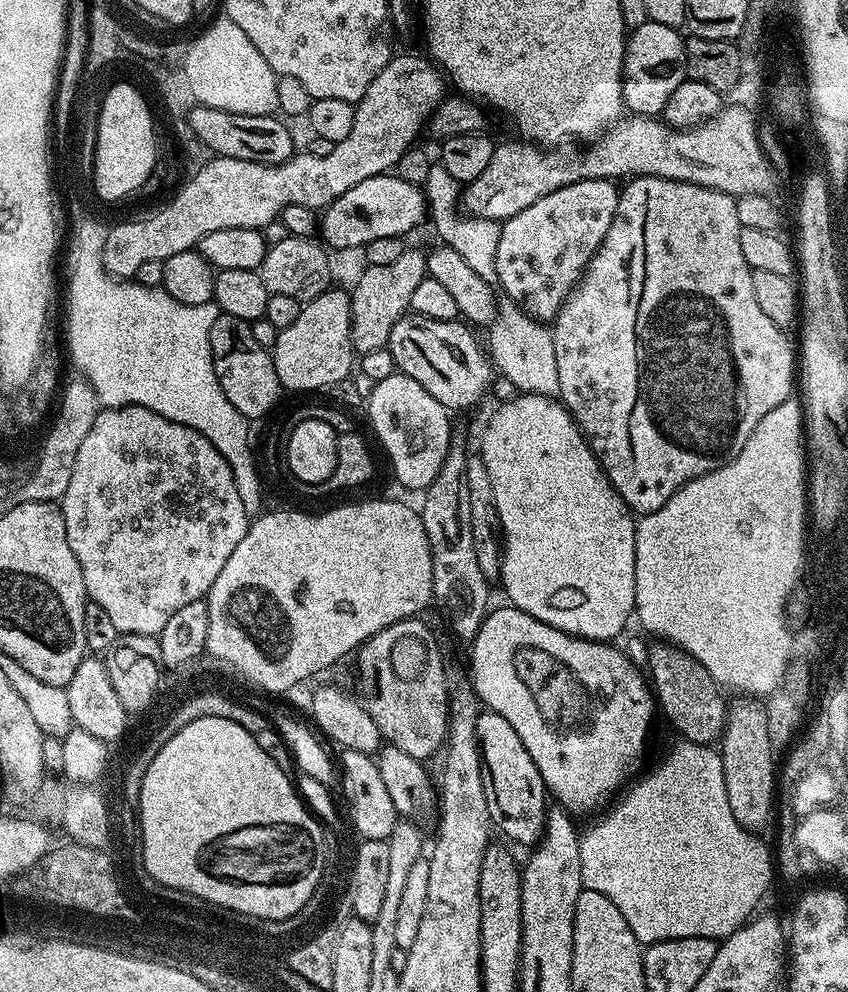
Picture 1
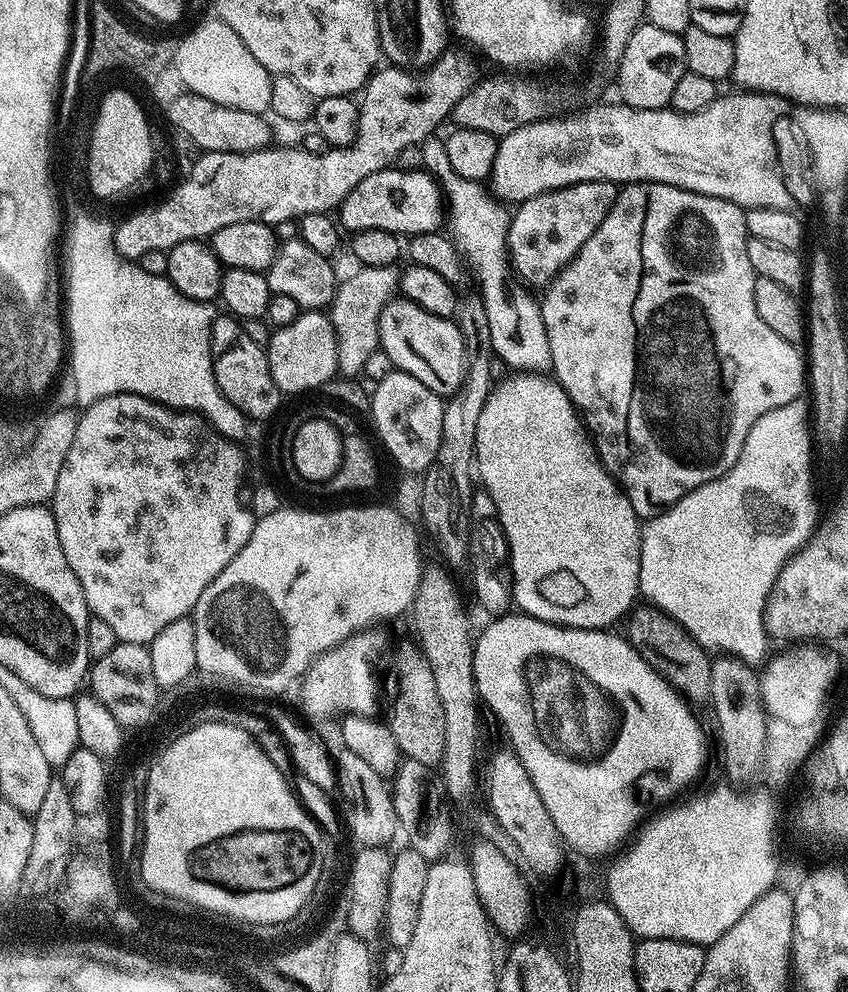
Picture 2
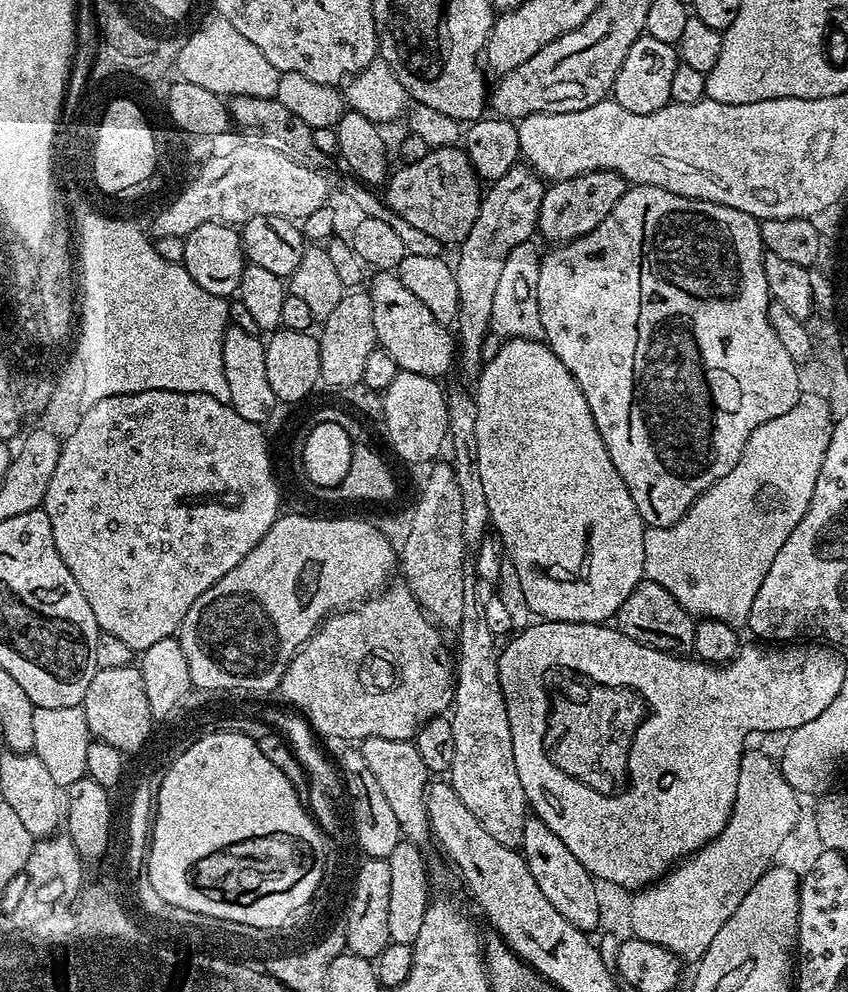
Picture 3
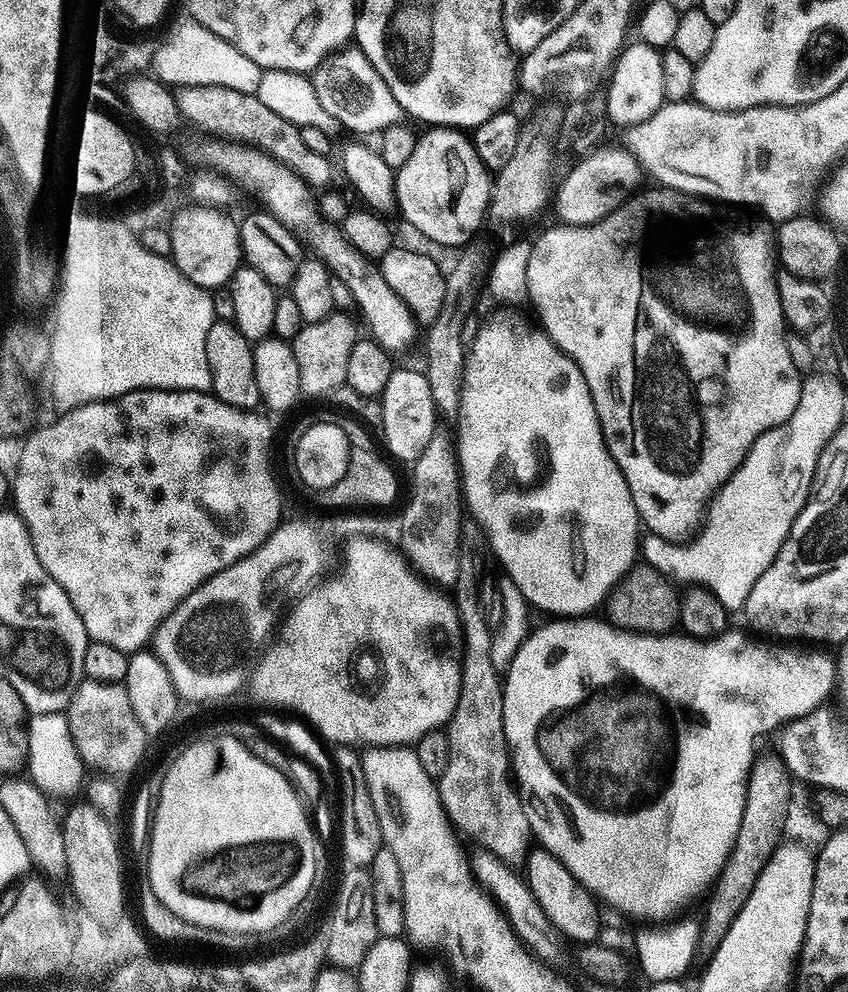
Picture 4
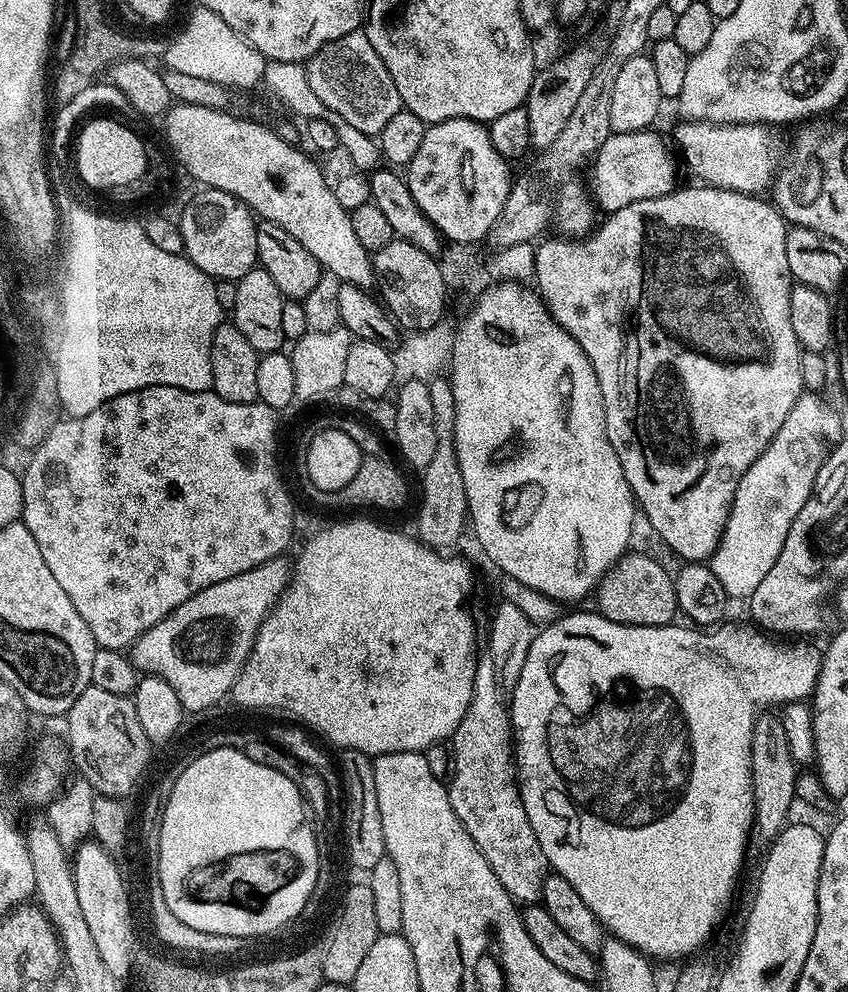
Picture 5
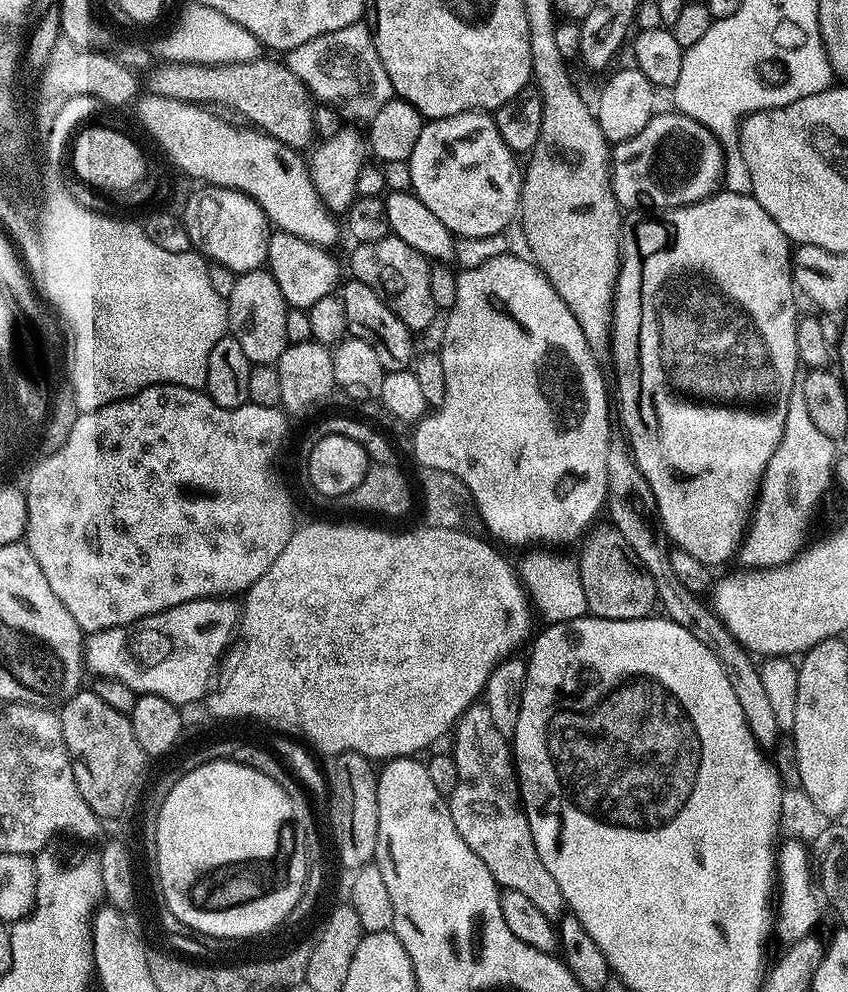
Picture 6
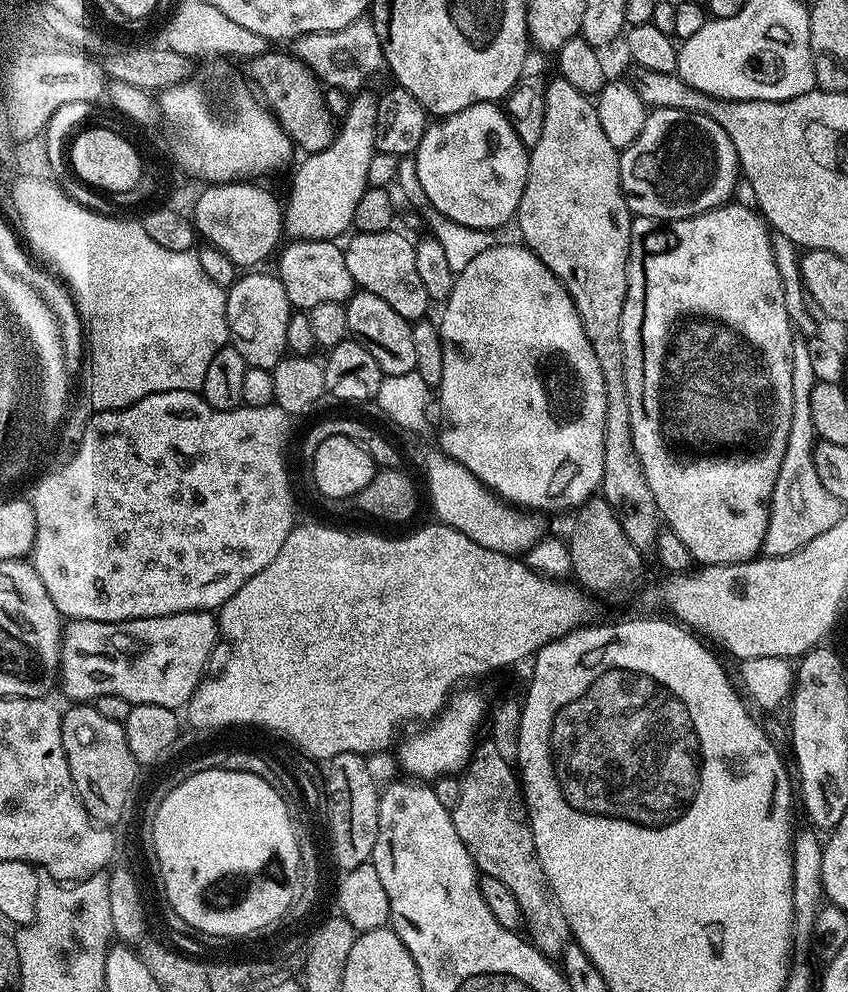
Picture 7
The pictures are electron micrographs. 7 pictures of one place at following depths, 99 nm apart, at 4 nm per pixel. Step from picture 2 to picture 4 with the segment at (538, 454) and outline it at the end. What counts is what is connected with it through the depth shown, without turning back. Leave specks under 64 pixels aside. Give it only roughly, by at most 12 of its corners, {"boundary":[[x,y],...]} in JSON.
{"boundary":[[500,310],[460,388],[465,505],[580,618],[642,525],[586,378]]}

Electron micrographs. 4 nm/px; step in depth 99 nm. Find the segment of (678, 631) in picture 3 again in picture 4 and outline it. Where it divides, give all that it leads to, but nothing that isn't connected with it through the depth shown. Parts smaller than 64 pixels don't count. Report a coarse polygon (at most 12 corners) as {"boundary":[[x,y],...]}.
{"boundary":[[637,563],[609,592],[607,623],[671,633],[680,596]]}

